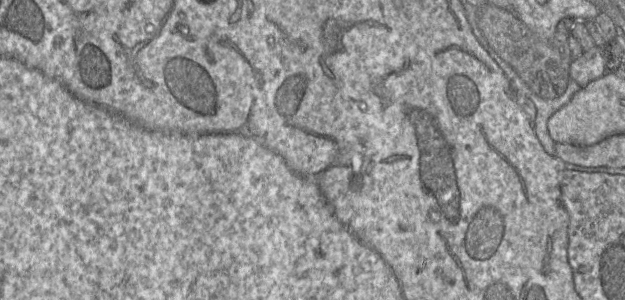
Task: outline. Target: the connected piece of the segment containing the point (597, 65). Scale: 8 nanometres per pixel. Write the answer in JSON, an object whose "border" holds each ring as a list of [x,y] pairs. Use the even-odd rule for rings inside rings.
{"border":[[[595,46],[584,51],[580,57],[570,63],[569,73],[570,78],[581,88],[602,77],[607,73],[602,50]]]}

